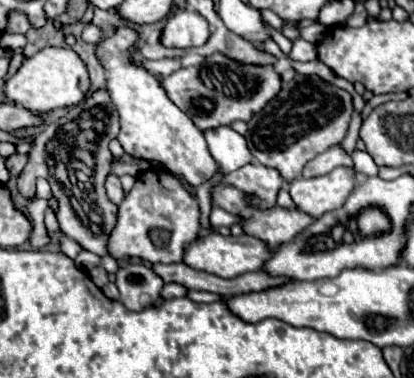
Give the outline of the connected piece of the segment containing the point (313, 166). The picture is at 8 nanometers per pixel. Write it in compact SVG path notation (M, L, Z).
M333 145L327 151L323 151L321 155L317 155L315 159L311 159L305 169L303 169L303 177L317 177L317 175L325 175L329 171L333 171L339 165L353 165L349 153L341 147L341 145Z

